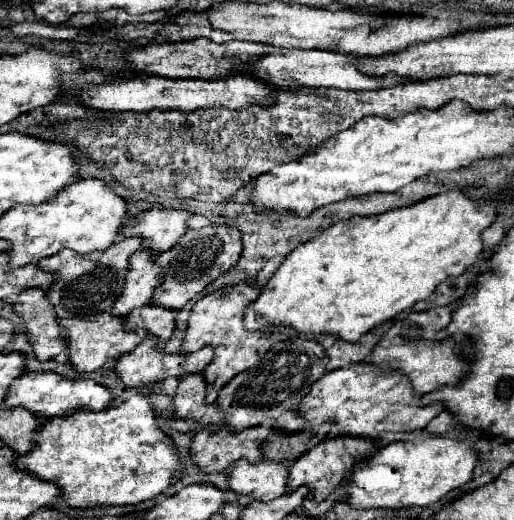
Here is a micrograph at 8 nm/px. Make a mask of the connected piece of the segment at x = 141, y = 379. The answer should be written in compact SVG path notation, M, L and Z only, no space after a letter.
M148 335L132 353L120 357L118 365L116 365L116 373L120 375L120 379L124 381L126 387L138 387L138 385L148 385L148 383L156 383L156 381L164 381L166 377L182 377L186 373L196 373L196 371L204 371L208 361L214 359L214 349L210 345L202 347L200 351L194 353L162 353L156 349L156 337Z

